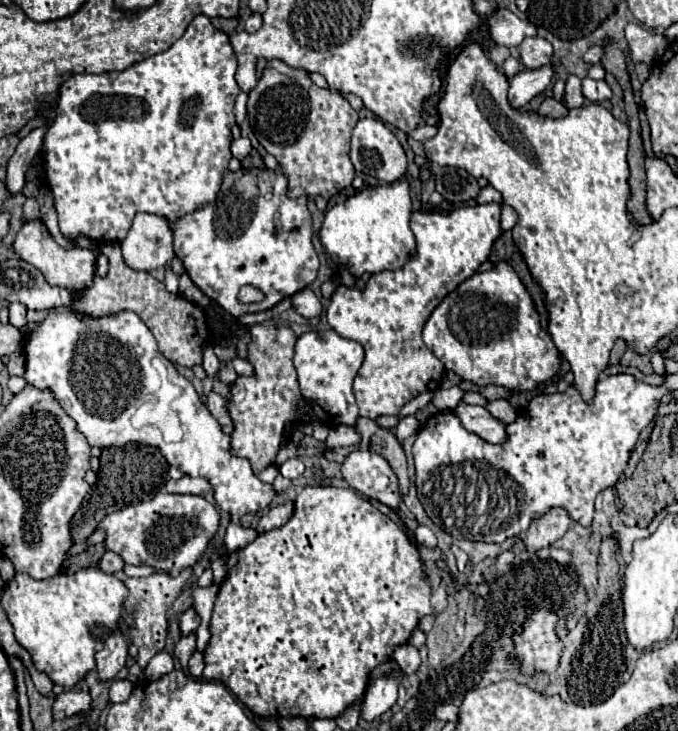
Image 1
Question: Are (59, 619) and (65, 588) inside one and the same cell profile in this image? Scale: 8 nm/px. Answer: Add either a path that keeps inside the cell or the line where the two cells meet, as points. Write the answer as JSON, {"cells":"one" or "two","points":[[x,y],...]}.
{"cells":"one","points":[[67,604]]}

